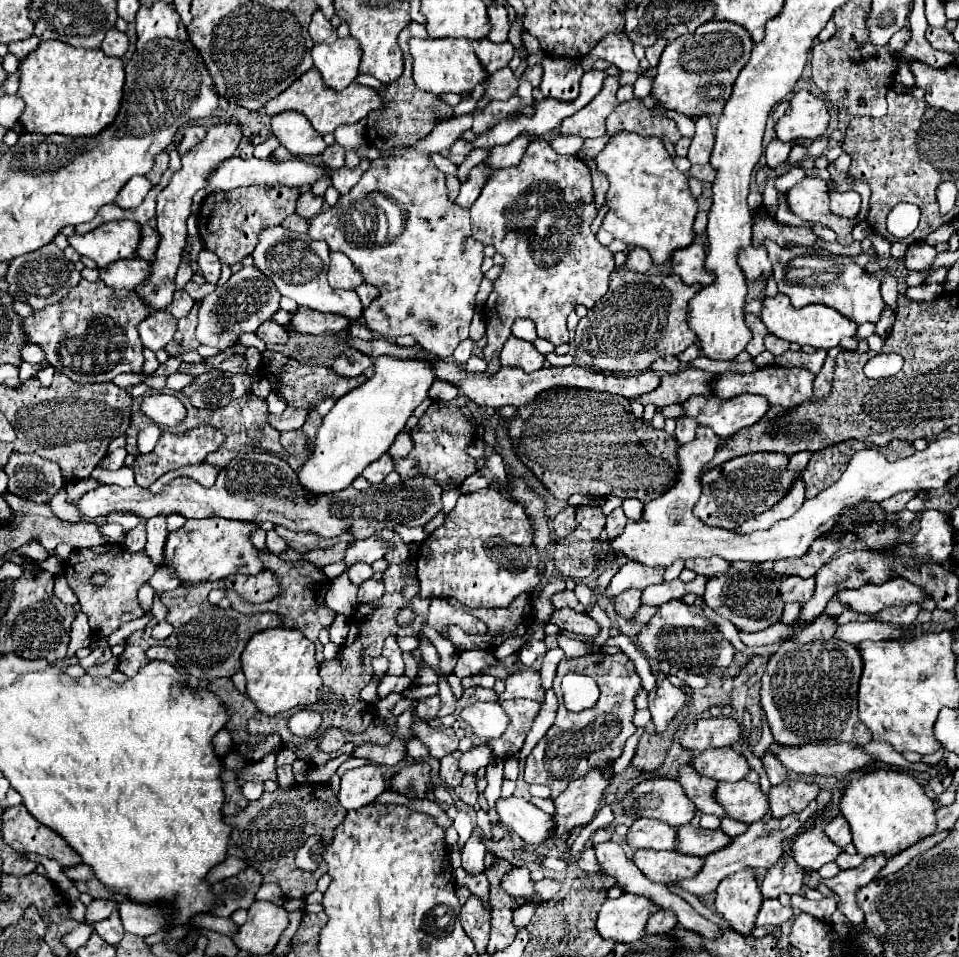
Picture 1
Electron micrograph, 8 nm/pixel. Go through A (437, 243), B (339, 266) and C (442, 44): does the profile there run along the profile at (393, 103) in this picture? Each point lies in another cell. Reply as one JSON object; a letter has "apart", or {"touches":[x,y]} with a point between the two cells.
{"A":{"touches":[422,137]},"B":"apart","C":{"touches":[414,80]}}

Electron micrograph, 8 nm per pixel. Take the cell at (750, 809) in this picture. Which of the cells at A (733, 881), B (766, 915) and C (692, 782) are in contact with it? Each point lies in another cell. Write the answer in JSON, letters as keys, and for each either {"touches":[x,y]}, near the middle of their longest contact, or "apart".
{"A":"apart","B":"apart","C":{"touches":[718,801]}}

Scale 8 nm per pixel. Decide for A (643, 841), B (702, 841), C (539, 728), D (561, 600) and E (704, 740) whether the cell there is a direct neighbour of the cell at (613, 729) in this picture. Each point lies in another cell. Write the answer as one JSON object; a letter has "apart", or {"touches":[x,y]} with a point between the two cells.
{"A":"apart","B":"apart","C":{"touches":[550,726]},"D":"apart","E":"apart"}

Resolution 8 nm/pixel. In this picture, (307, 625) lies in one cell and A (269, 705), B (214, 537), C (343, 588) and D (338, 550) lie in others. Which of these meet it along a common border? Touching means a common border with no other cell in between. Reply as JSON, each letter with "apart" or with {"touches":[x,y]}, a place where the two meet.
{"A":{"touches":[307,638]},"B":{"touches":[262,561]},"C":{"touches":[324,599]},"D":{"touches":[313,564]}}

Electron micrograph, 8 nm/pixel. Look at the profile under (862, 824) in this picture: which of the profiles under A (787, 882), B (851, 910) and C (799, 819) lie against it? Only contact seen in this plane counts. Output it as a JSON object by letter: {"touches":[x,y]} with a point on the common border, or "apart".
{"A":"apart","B":{"touches":[877,855]},"C":"apart"}

